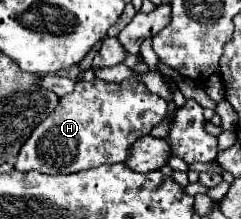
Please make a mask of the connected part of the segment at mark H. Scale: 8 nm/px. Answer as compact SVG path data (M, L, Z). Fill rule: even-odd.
M102 79L94 81L78 81L76 89L60 99L56 111L52 111L34 131L32 137L20 149L20 157L16 159L18 171L40 171L48 175L56 173L76 173L82 169L92 169L104 163L122 163L128 155L128 147L142 135L148 135L154 125L158 125L166 117L166 101L154 93L150 93L136 79L126 79L122 83L106 83Z

